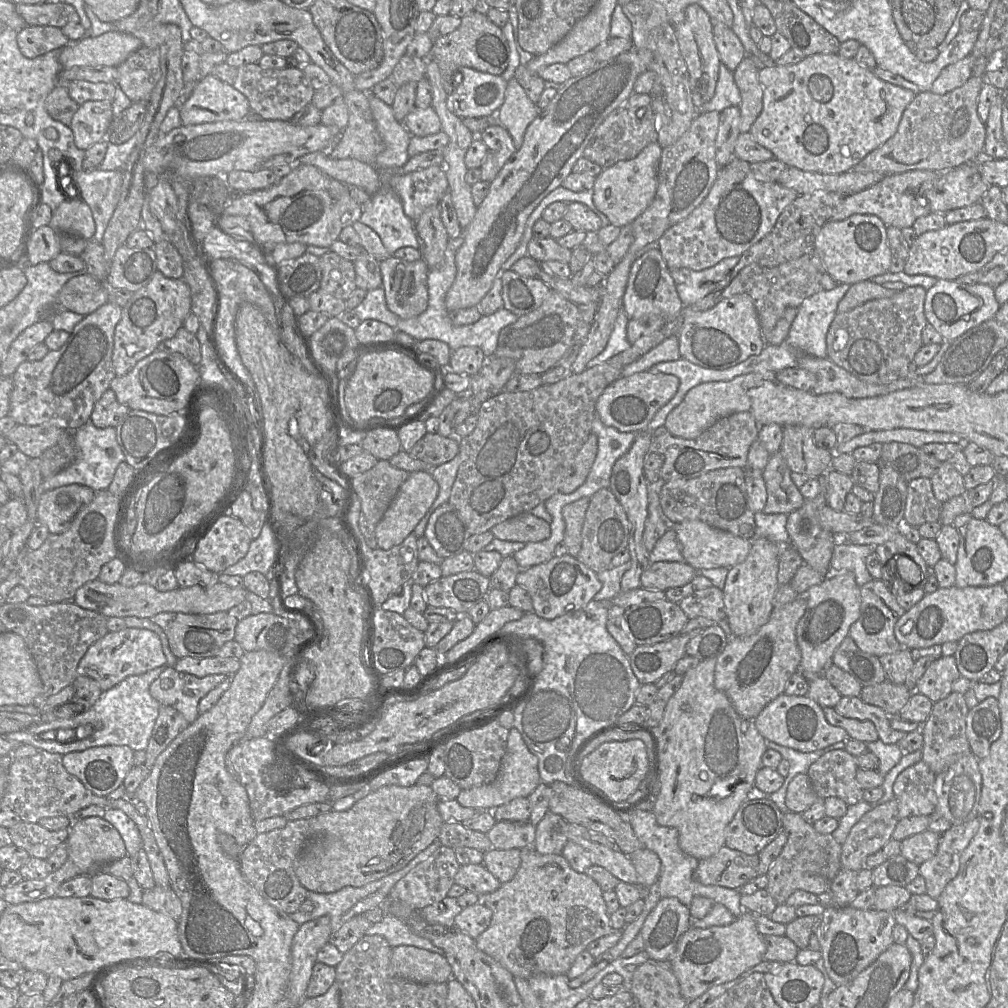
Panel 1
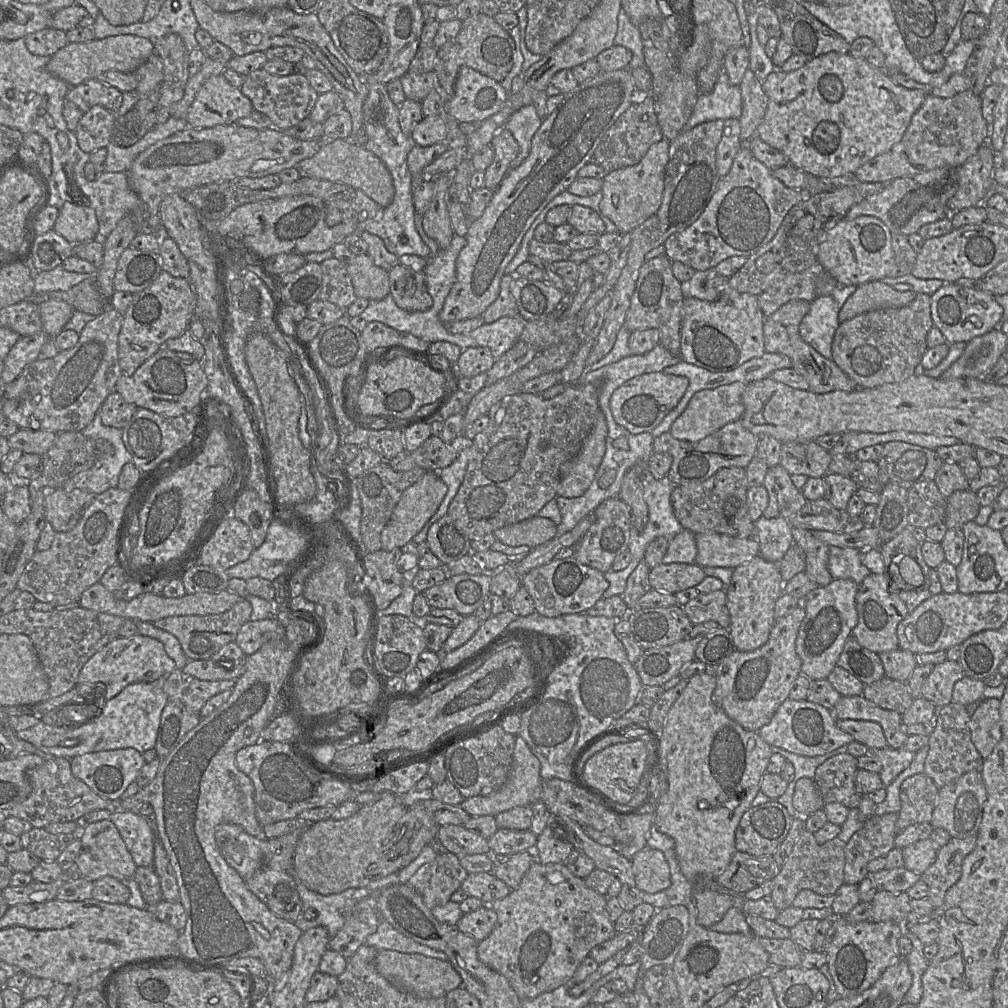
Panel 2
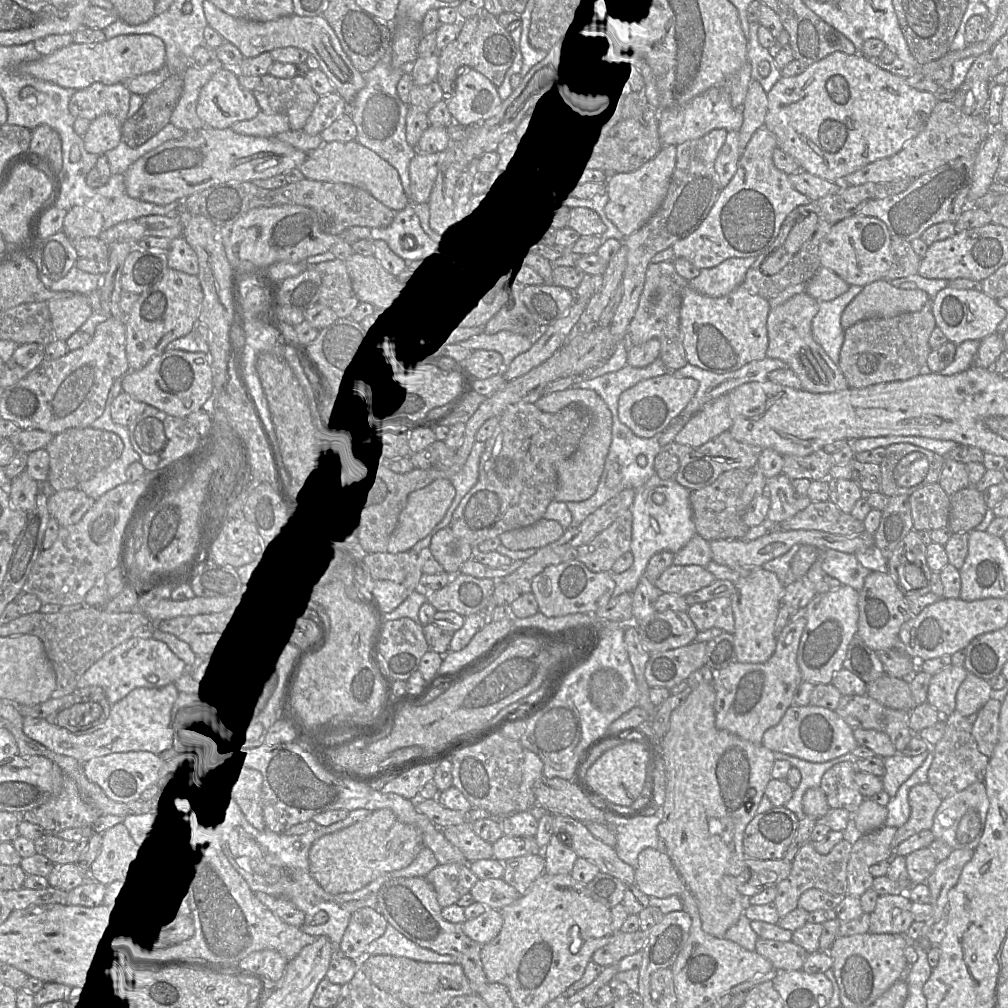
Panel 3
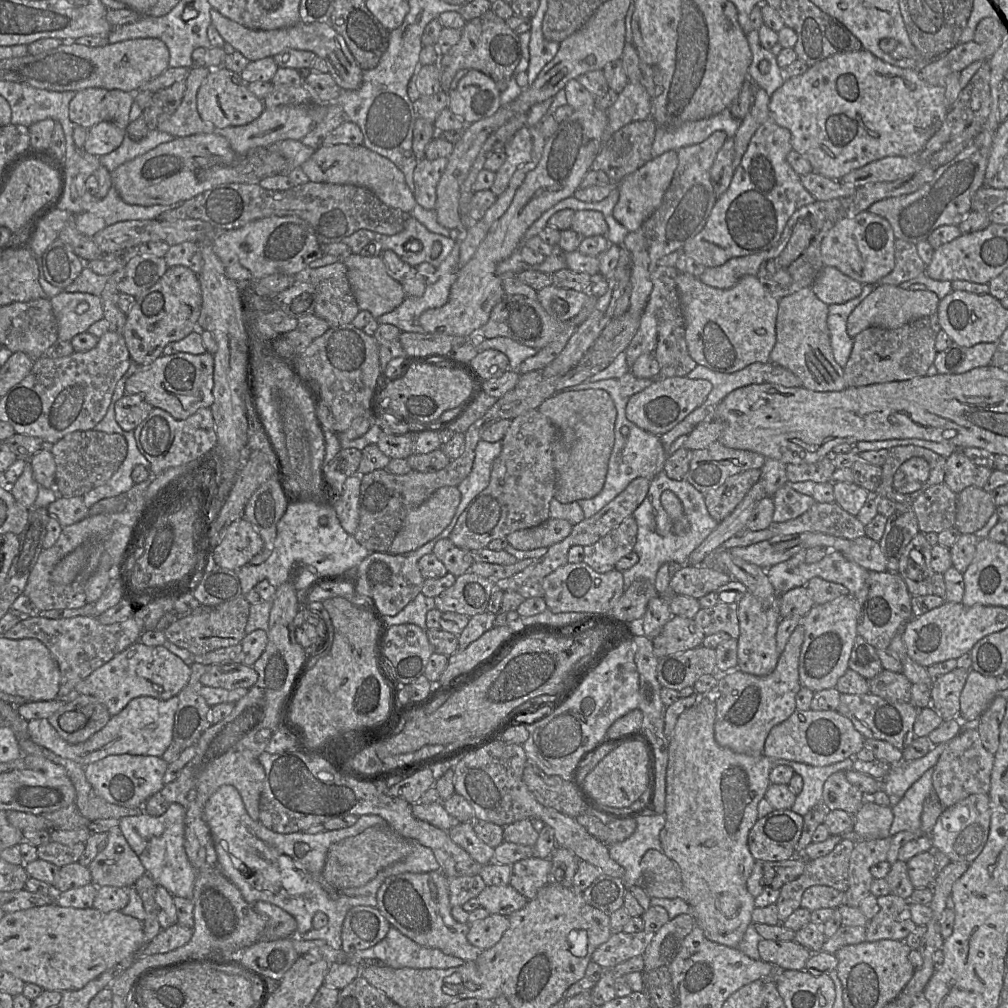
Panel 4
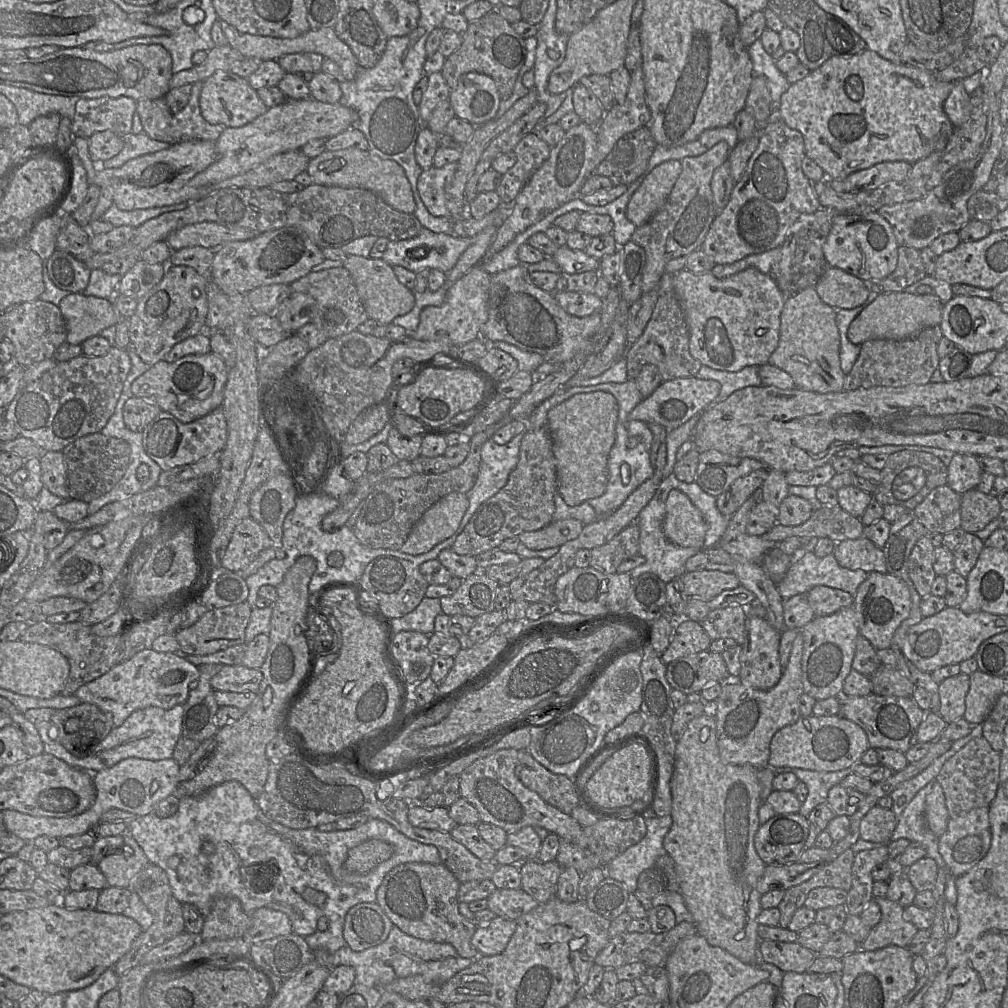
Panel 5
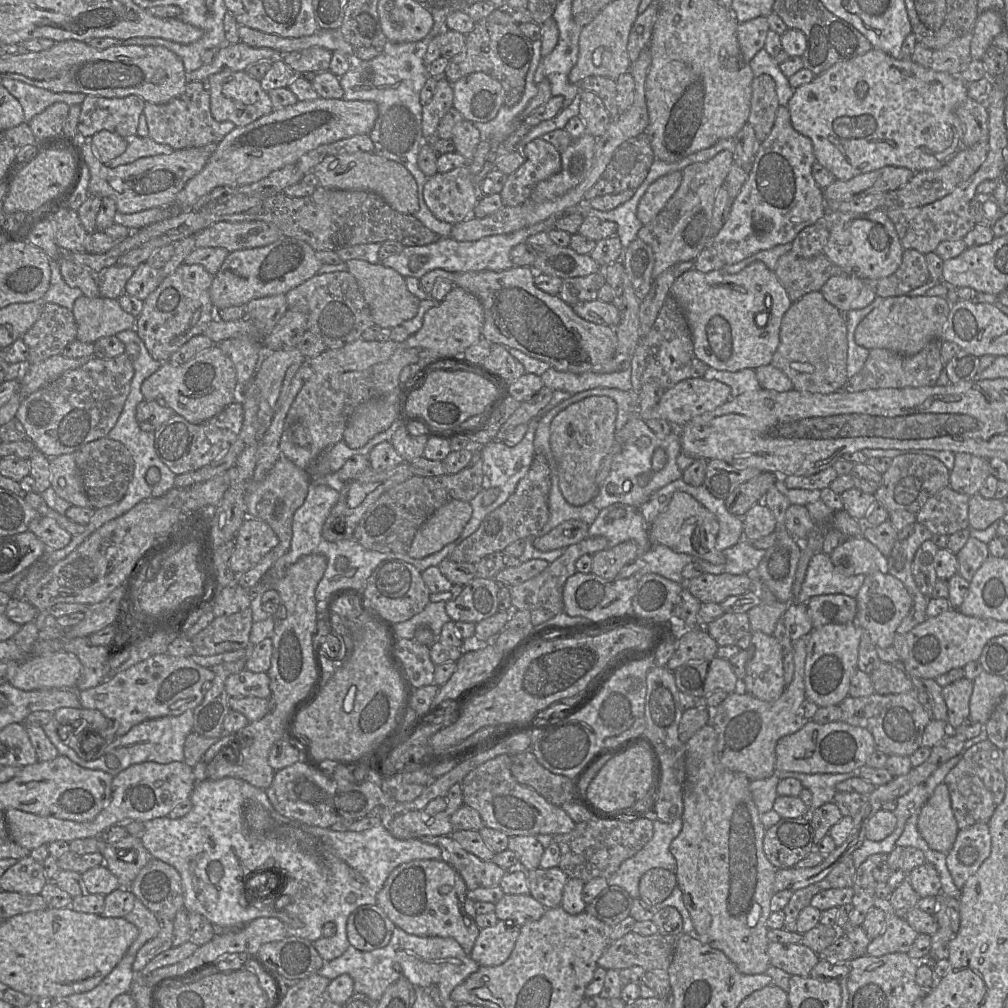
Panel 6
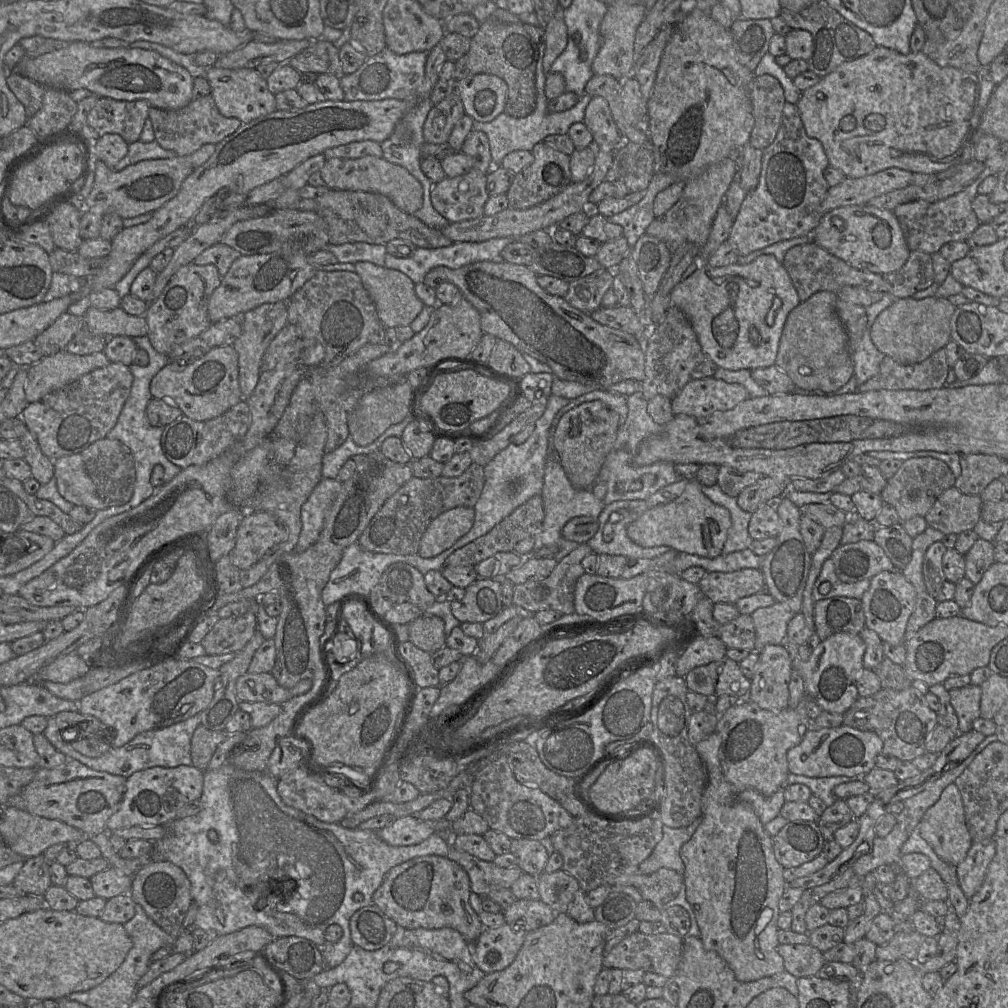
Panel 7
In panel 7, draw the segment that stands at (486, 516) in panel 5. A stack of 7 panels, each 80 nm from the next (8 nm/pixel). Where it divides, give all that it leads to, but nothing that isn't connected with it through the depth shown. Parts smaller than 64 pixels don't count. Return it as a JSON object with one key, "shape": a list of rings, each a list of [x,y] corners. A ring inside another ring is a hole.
{"shape":[[[535,495],[526,503],[516,508],[487,534],[454,551],[446,561],[446,566],[475,566],[499,552],[511,552],[518,542],[526,538],[534,538],[540,533],[544,517],[545,511],[542,495]]]}

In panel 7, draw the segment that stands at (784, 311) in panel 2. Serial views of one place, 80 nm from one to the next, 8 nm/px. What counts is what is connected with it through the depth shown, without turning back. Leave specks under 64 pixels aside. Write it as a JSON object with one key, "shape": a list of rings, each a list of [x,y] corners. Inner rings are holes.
{"shape":[[[828,291],[814,293],[798,304],[788,315],[780,338],[775,365],[793,381],[795,388],[805,391],[835,392],[854,374],[849,338],[837,314],[837,294]]]}

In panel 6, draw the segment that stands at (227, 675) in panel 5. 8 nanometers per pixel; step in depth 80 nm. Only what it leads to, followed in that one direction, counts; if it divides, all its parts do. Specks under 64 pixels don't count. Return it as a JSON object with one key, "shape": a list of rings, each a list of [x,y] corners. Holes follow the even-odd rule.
{"shape":[[[247,669],[230,675],[225,689],[230,697],[259,697],[268,699],[271,694],[270,678],[267,673],[253,673]]]}

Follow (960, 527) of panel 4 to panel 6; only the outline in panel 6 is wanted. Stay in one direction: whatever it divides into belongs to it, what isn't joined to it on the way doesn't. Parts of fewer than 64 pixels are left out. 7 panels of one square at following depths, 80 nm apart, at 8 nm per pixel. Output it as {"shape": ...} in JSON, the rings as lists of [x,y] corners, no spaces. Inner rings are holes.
{"shape":[[[975,494],[969,498],[969,528],[984,530],[994,522],[998,522],[1005,514],[1006,509],[1002,500],[997,498],[985,498]]]}

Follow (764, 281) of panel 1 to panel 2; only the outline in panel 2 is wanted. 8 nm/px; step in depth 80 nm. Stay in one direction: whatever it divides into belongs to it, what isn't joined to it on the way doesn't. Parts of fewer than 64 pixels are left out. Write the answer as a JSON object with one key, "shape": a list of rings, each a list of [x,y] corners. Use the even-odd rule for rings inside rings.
{"shape":[[[816,261],[808,269],[786,275],[777,279],[758,298],[759,305],[765,317],[772,315],[782,305],[791,300],[806,300],[811,302],[816,298],[815,286],[817,277],[824,267]]]}

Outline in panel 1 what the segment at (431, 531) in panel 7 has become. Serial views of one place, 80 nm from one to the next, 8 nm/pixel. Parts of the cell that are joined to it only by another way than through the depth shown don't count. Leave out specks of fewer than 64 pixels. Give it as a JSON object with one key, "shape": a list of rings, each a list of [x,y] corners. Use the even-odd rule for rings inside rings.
{"shape":[[[427,471],[411,472],[375,528],[379,549],[389,550],[401,544],[412,533],[438,496],[439,485]]]}

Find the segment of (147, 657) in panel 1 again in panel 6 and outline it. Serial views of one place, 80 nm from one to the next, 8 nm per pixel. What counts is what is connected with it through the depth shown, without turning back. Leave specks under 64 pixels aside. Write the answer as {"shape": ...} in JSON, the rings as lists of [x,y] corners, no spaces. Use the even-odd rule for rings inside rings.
{"shape":[[[158,654],[107,678],[95,687],[80,691],[78,697],[82,708],[99,710],[106,718],[115,721],[116,737],[119,737],[143,721],[179,716],[187,710],[194,710],[202,702],[214,678],[215,674],[210,668],[199,666],[189,657]]]}

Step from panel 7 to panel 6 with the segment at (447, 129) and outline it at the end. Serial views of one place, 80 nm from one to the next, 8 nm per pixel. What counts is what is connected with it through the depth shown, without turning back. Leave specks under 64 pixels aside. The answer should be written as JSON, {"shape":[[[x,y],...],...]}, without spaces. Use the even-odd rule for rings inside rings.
{"shape":[[[445,77],[434,78],[438,78],[435,93],[422,108],[422,132],[424,138],[428,140],[435,138],[441,119],[453,108],[452,84]]]}

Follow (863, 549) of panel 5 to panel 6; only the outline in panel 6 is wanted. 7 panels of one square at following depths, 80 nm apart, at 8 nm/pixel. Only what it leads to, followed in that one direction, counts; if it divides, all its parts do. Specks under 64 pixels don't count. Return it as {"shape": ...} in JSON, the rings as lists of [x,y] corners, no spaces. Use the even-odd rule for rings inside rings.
{"shape":[[[863,536],[848,537],[845,542],[831,552],[830,556],[835,569],[845,576],[867,575],[873,571],[888,573],[887,557]]]}

